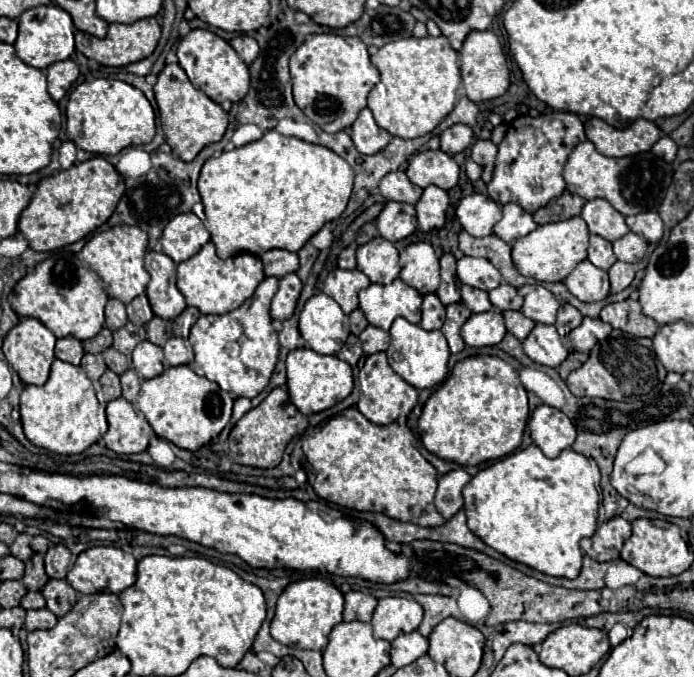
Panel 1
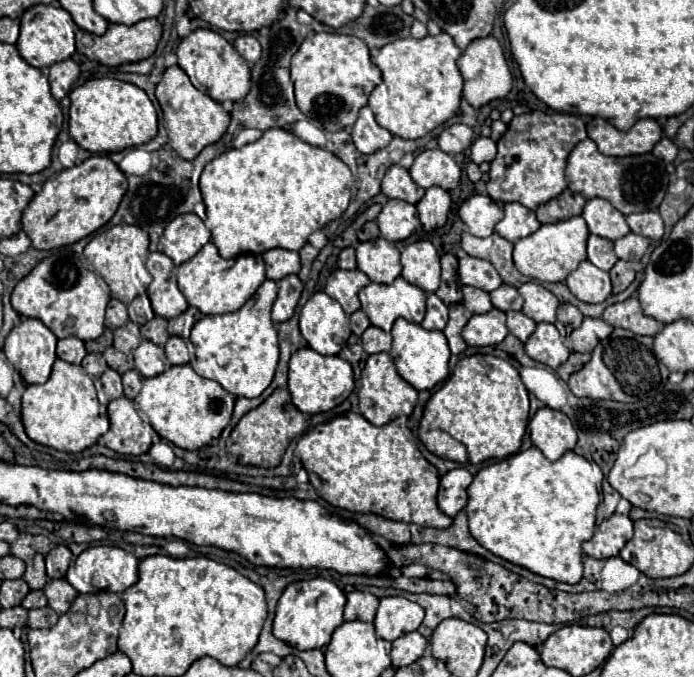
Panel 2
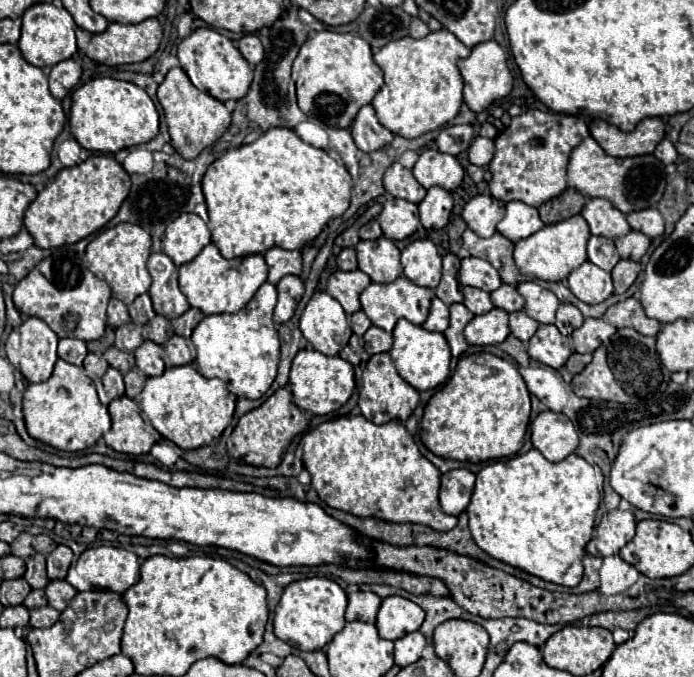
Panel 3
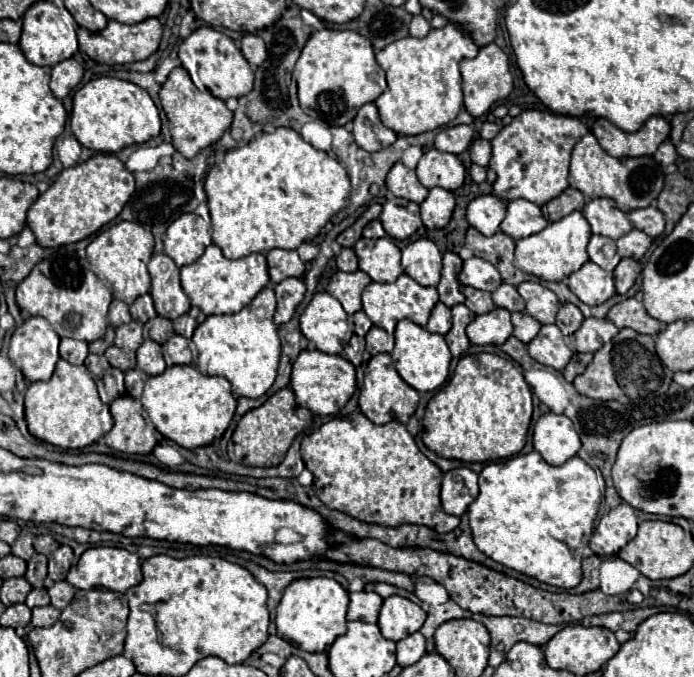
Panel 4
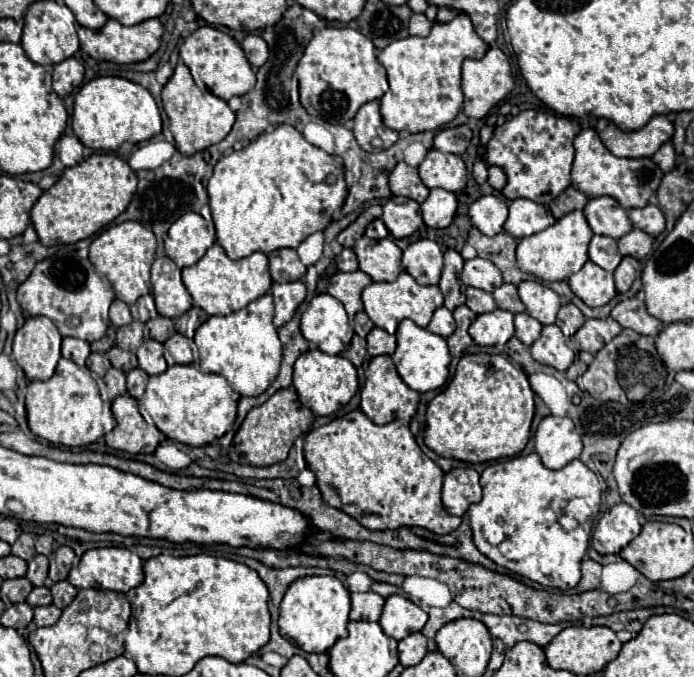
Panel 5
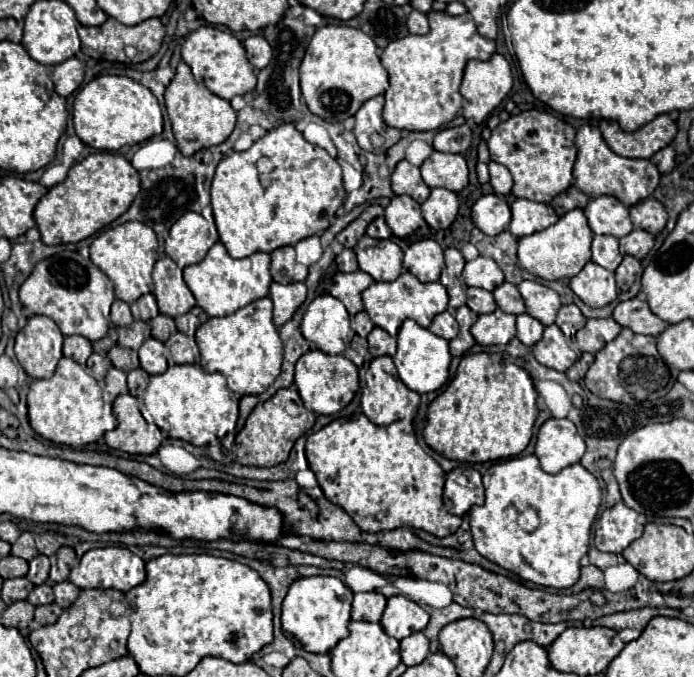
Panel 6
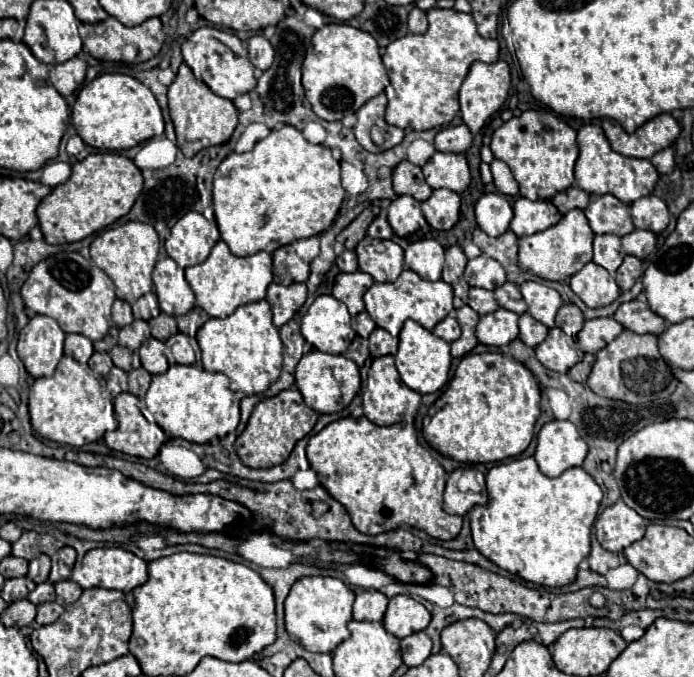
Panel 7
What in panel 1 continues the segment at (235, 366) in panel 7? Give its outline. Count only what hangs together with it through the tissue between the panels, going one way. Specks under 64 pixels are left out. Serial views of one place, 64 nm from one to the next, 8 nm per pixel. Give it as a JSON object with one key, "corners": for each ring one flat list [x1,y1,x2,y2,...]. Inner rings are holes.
{"corners":[[264,278,254,296,240,308,222,316,200,316,192,326,188,340,194,348,194,360,202,376,216,382,222,390,254,398,268,386,279,354,278,334,274,332,270,318,270,302,276,290,278,278]]}

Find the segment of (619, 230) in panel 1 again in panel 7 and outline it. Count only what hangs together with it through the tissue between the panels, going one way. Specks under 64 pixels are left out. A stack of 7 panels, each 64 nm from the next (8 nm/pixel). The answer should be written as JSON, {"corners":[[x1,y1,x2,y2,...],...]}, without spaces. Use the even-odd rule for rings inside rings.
{"corners":[[604,194,596,198,594,202,588,204,584,210,590,228,596,234,616,234,616,236,626,236,634,230,634,222,630,218,628,204,620,202,612,194]]}

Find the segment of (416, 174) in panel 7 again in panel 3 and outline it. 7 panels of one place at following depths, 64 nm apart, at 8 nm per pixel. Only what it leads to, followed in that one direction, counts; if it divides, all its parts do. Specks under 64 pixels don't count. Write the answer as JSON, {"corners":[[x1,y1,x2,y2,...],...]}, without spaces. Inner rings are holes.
{"corners":[[394,162,386,174,384,174,384,188,386,192,390,192,396,198,404,198,408,202,422,202,422,198,426,196,426,190,418,184,418,180,414,178,412,170,404,168,400,162]]}

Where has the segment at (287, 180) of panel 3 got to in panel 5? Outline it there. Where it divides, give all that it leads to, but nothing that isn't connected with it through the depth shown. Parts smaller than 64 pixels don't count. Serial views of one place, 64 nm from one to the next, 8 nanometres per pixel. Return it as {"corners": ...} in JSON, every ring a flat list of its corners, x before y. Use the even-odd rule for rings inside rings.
{"corners":[[280,124,272,132,254,138,248,148,224,156,208,180,210,210,216,226,216,242,224,248,228,258,246,258,252,252,270,254,280,248,296,248,310,234,324,230,332,214,344,204,348,186,344,182,344,168,328,152,312,146,306,138,288,124]]}

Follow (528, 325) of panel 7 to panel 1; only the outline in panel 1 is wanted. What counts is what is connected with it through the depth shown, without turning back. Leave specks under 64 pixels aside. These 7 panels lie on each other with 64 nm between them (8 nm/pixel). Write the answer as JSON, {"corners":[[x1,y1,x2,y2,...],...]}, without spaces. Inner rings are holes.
{"corners":[[506,310,504,320,506,320,506,330,510,334,514,334,518,340,524,340,532,332,532,328,536,324,530,318,526,318,522,312,514,312,514,310]]}

